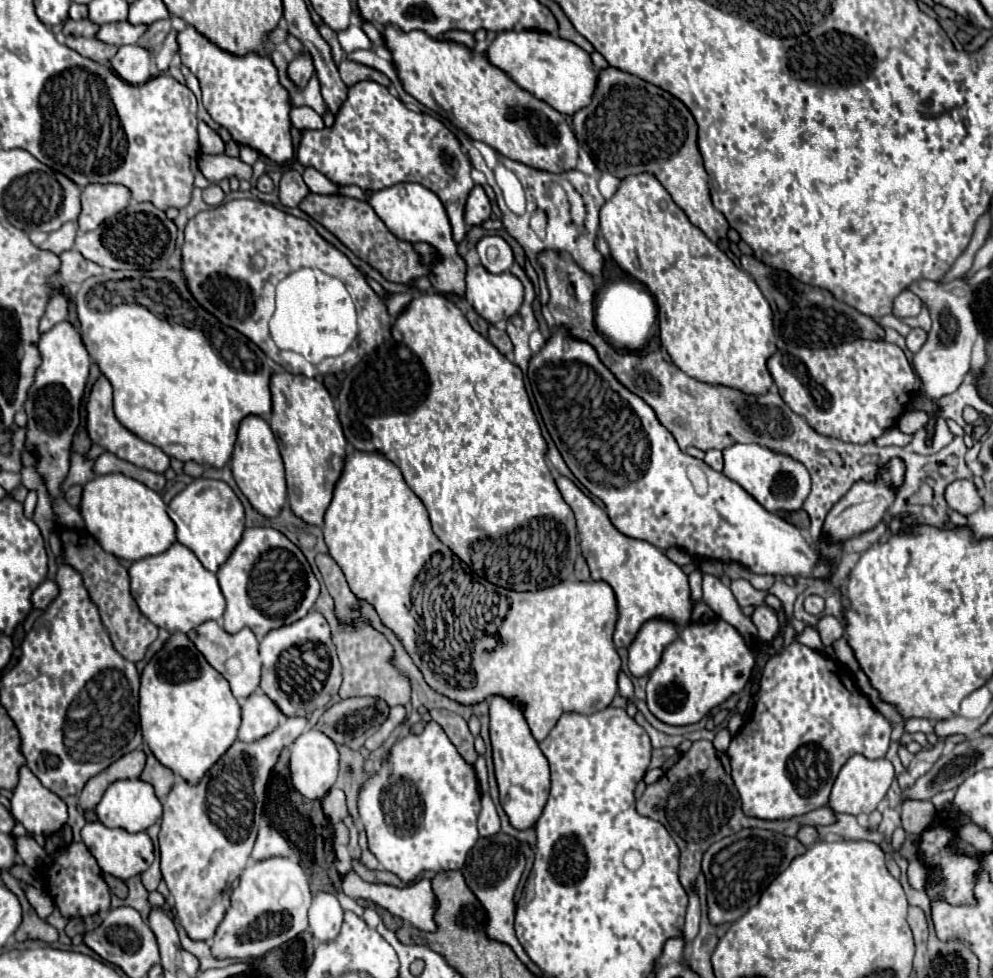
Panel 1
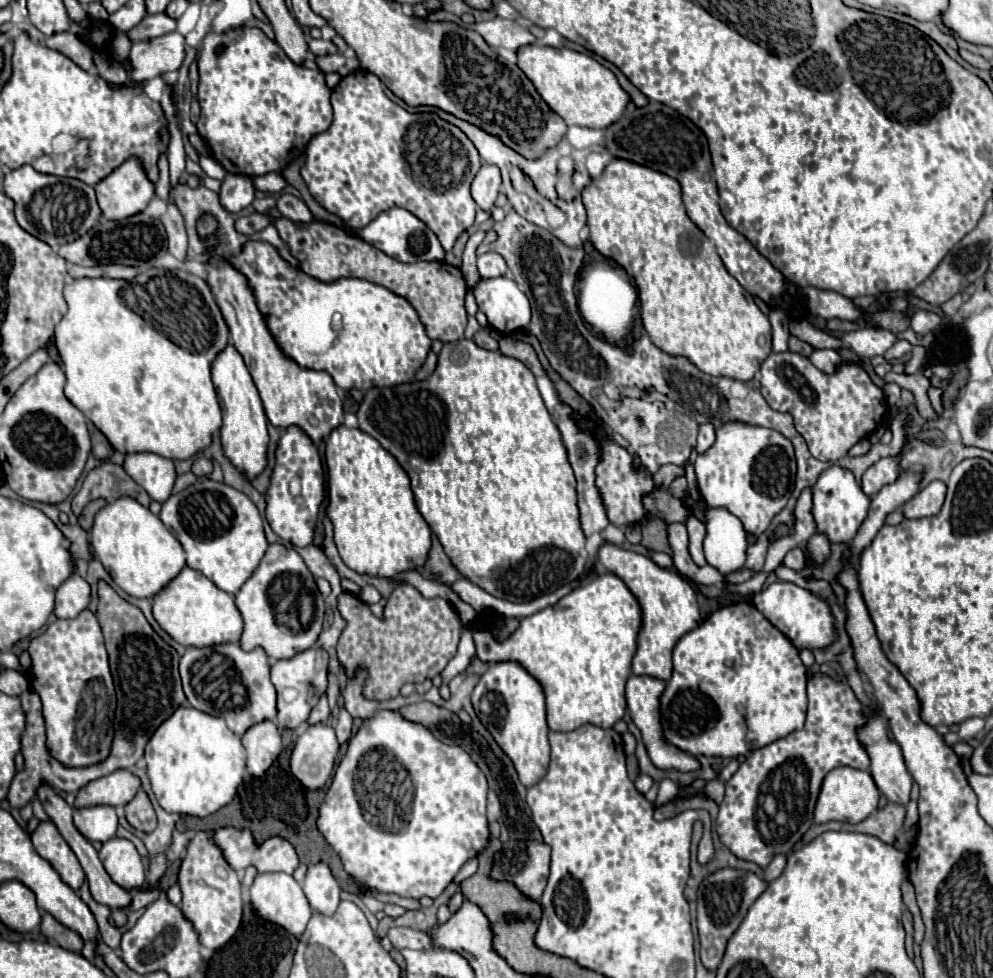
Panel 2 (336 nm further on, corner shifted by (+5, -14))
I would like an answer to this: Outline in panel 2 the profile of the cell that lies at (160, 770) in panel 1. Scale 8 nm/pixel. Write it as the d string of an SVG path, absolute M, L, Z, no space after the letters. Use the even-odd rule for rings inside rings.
M141 788L135 798L125 806L125 816L129 820L131 826L135 826L137 830L143 830L143 832L151 832L155 830L157 826L157 816L155 816L155 810L151 806L151 800L149 796L145 794L145 790Z

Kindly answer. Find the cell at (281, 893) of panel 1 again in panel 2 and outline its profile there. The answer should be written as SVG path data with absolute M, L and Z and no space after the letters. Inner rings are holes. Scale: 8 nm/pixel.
M273 872L273 874L257 874L255 882L249 890L251 894L251 908L255 912L255 916L259 916L265 922L277 924L281 928L285 928L287 932L291 932L293 936L301 938L301 934L307 928L307 922L311 918L311 906L299 886L299 882L295 882L293 876L283 874L283 872Z

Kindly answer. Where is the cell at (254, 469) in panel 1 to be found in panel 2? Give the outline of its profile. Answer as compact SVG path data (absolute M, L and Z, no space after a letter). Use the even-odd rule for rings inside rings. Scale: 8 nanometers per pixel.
M231 344L215 358L211 374L213 374L213 384L217 390L219 406L223 412L223 426L221 426L223 452L229 458L229 462L243 474L243 478L253 480L265 470L267 448L269 448L267 416L263 412L259 392L251 380L251 374L247 370L241 354Z

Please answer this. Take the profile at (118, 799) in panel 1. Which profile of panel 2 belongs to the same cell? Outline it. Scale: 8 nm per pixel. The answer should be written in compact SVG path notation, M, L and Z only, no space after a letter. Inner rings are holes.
M91 806L91 808L75 808L73 810L73 822L77 830L87 840L111 840L117 832L119 818L113 806Z

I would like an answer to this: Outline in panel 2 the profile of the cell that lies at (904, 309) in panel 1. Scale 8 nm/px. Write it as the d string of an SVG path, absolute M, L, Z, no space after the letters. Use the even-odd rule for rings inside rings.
M917 310L913 316L911 316L911 328L923 336L931 330L935 330L939 326L941 318L935 314L935 312L927 312L927 310Z

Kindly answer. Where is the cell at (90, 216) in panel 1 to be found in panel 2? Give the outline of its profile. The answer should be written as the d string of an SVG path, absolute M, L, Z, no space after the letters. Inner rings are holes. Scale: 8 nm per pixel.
M137 158L121 164L95 186L97 204L107 220L123 220L143 212L155 194L155 186L143 174Z

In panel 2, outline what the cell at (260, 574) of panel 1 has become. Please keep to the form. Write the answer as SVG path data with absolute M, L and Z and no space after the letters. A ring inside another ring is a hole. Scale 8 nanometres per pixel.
M269 544L261 564L235 594L235 604L243 616L243 634L239 646L253 650L261 646L269 662L291 658L311 648L323 628L325 600L313 574L293 546Z

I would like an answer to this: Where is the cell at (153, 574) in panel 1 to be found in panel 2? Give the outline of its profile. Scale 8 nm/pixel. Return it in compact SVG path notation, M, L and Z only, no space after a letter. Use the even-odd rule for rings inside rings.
M185 566L167 586L153 596L153 616L159 626L183 646L213 646L223 642L237 642L243 630L241 614L233 602L233 596L219 590L201 572Z

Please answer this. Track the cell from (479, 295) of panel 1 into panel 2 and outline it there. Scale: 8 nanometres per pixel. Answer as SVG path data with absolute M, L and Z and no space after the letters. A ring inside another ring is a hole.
M505 276L481 280L473 288L479 310L485 312L489 326L497 332L513 332L525 328L531 320L531 308L527 296L517 288L515 280Z

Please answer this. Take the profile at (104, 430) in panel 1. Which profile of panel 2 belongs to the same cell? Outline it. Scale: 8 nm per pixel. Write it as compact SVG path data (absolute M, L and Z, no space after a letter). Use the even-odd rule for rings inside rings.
M137 452L125 456L123 468L153 500L165 502L171 496L175 482L175 468L171 460L151 452Z

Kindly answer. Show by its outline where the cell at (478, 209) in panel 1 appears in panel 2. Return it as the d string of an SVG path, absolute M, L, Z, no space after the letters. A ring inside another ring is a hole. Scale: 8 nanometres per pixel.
M483 164L481 170L477 172L473 184L471 184L471 196L473 196L475 204L477 204L483 212L489 212L489 210L495 206L495 200L497 200L499 190L501 190L499 168L497 168L497 166Z

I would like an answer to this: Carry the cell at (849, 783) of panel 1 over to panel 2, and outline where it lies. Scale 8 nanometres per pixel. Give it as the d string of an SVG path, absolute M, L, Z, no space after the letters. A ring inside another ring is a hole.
M841 766L831 770L821 786L821 794L815 806L815 822L849 822L849 824L857 824L861 820L865 820L865 816L869 816L879 804L879 788L873 782L873 776L869 772L863 770L855 770L849 766Z

